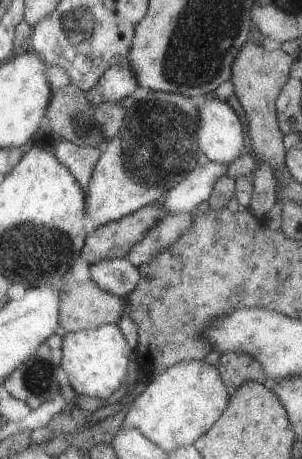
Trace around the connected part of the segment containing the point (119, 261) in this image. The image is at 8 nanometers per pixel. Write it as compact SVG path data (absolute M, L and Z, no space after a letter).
M126 257L107 258L90 264L90 280L101 290L125 300L138 285L141 273Z

